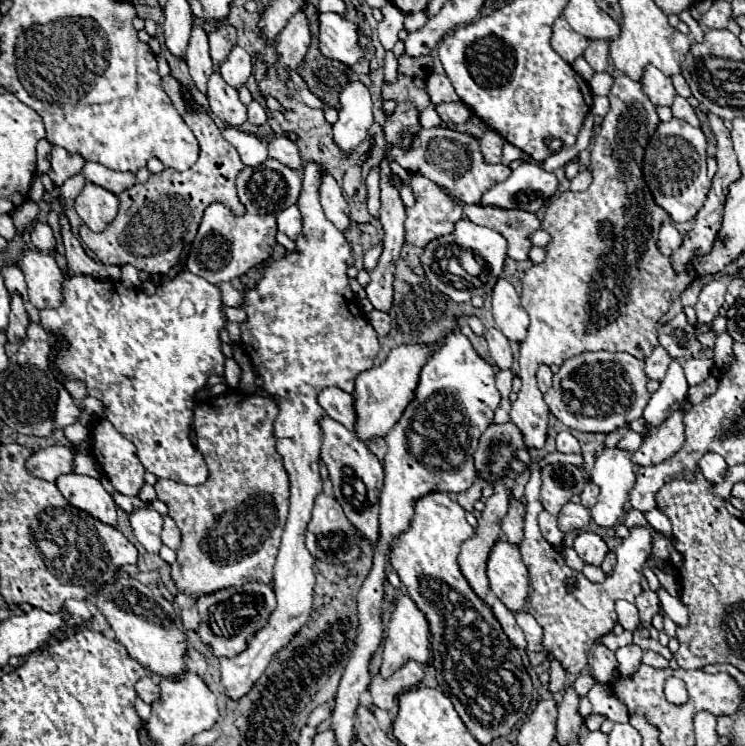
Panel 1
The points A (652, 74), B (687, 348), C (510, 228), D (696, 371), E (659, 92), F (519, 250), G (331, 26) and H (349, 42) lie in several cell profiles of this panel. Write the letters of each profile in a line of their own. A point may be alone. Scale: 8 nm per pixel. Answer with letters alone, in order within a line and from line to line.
A E
B
C F
D
G H

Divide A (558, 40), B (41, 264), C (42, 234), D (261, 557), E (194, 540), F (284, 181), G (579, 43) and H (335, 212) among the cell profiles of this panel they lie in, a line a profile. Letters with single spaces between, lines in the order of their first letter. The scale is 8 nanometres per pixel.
A G
B
C
D E
F
H

